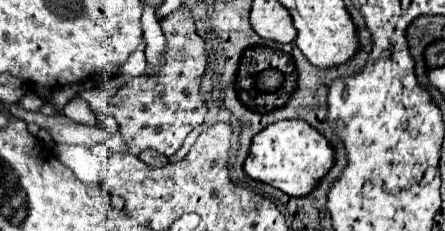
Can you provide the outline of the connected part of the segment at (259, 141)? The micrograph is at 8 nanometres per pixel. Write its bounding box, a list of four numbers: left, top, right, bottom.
[243,120,335,198]

